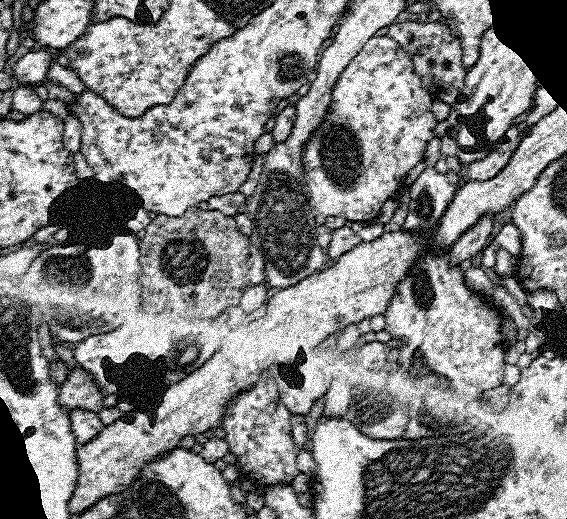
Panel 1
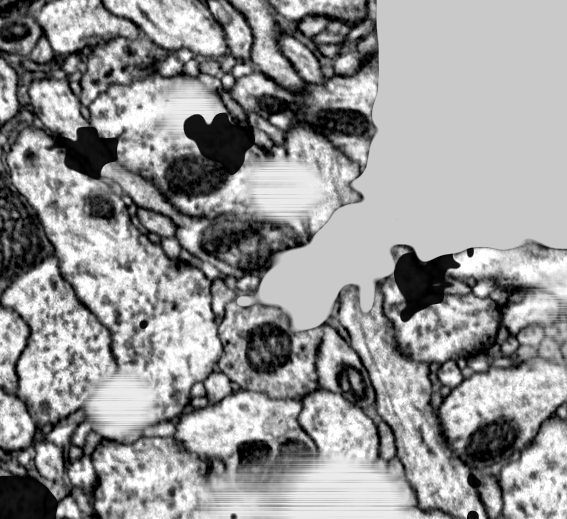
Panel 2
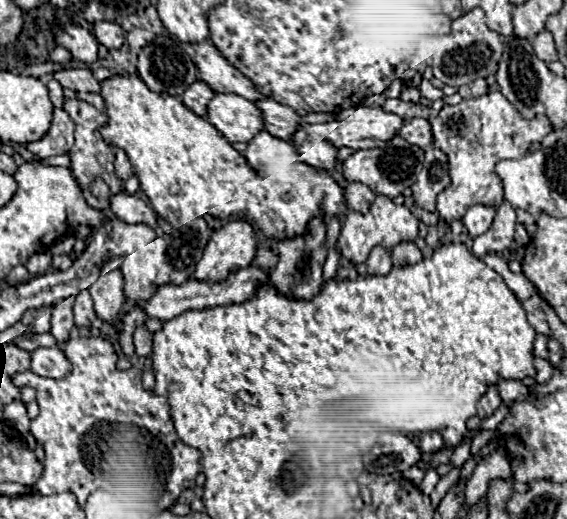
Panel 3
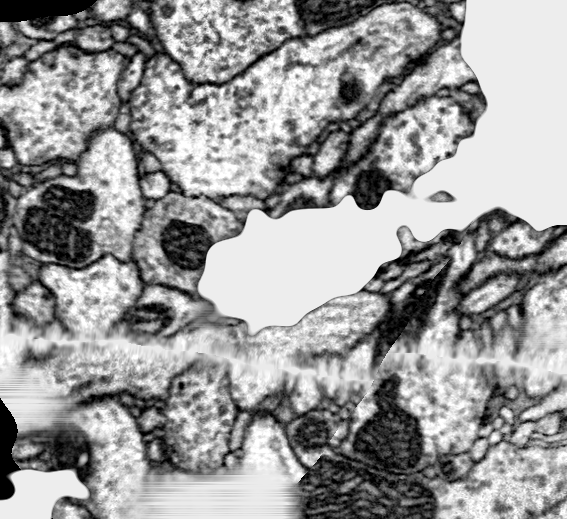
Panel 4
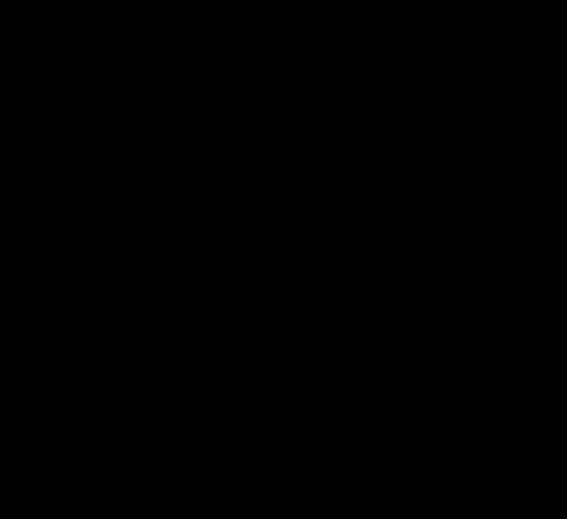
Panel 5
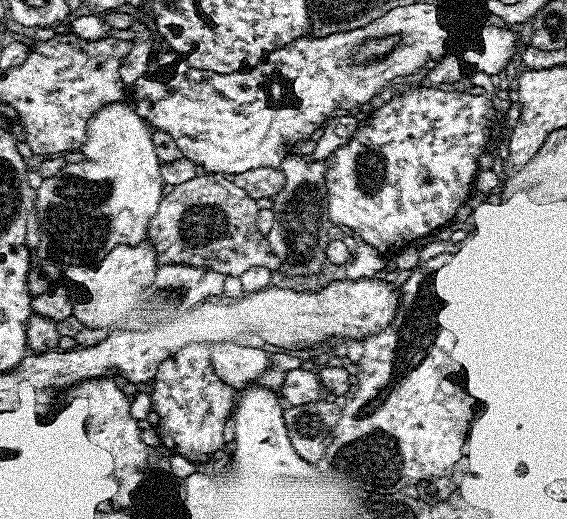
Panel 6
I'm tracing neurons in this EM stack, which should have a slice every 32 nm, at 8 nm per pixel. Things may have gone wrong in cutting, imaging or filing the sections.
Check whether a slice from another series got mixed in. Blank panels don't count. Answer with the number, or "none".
3

